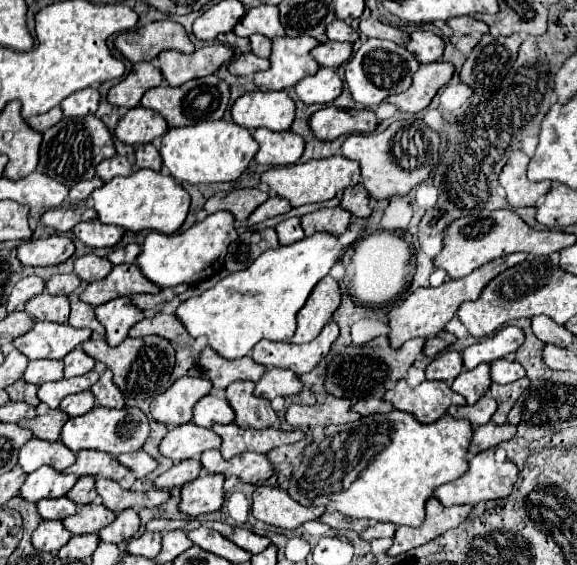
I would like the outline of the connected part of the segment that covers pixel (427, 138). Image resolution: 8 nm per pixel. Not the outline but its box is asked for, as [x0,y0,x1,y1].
[341,120,439,200]

